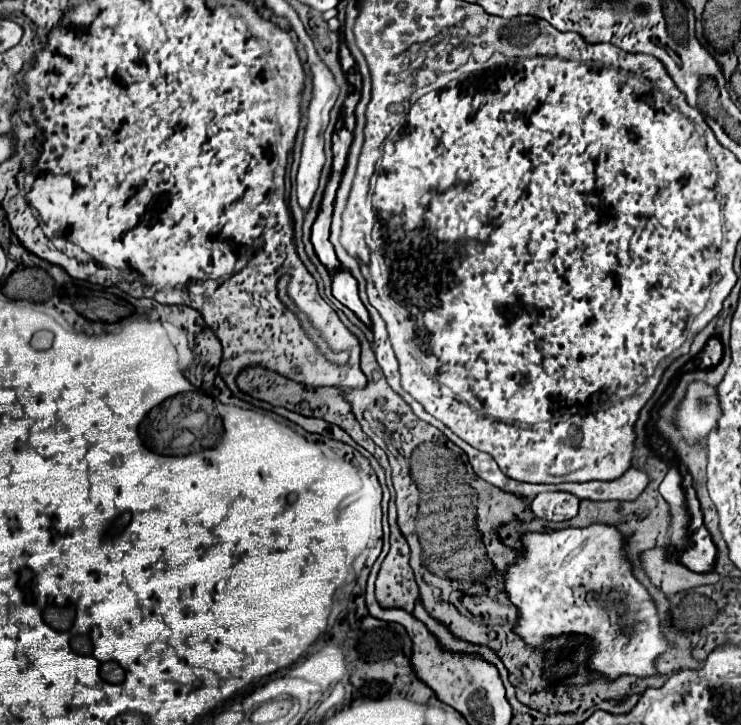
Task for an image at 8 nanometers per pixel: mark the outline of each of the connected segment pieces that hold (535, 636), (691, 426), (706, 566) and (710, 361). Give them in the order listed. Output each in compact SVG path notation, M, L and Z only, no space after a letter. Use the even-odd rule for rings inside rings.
M592 524L588 528L564 528L564 530L556 530L556 532L524 532L520 536L520 556L508 564L508 570L504 574L504 586L506 586L506 594L508 594L508 600L518 608L518 624L516 624L516 634L522 636L522 640L530 646L530 648L542 648L542 638L556 638L556 636L562 636L562 634L574 634L574 636L586 636L590 640L590 658L588 658L588 670L594 672L594 674L600 674L604 680L612 682L616 678L620 678L622 674L630 674L630 676L638 676L638 678L646 678L646 676L652 676L656 672L654 668L654 662L656 658L670 646L670 642L666 640L664 632L660 630L660 618L658 618L658 610L656 610L656 602L654 598L648 594L646 586L640 584L634 576L632 576L632 566L630 566L630 558L626 554L626 546L628 546L628 538L616 528L616 526L610 526L610 524ZM608 610L612 610L622 622L620 626L618 624L612 624L610 620L610 614Z
M696 382L690 384L688 394L680 404L676 426L688 442L696 442L698 438L708 436L712 428L716 428L718 416L720 416L720 406L716 390L702 382Z
M678 554L680 562L686 564L692 572L710 572L716 564L716 554Z
M710 338L708 340L708 344L706 344L706 348L700 352L700 370L708 370L708 368L714 368L714 366L718 366L718 362L720 362L720 358L722 358L722 344L720 344L720 340L718 338Z

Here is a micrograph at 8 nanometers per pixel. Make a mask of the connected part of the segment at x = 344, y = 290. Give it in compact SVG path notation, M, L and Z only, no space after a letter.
M344 268L336 270L336 274L332 276L332 294L336 300L340 300L344 306L348 306L368 328L372 328L370 314L358 296L358 284Z

